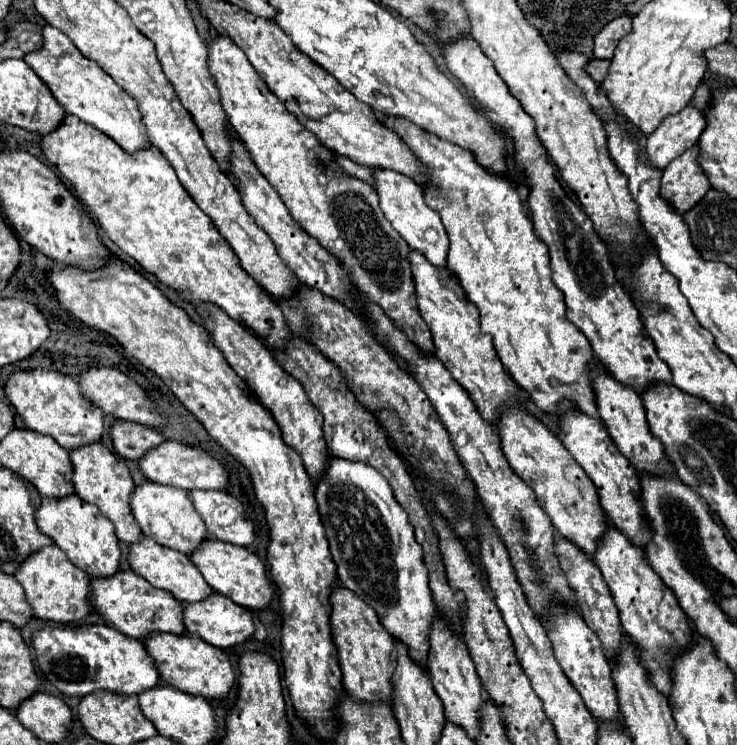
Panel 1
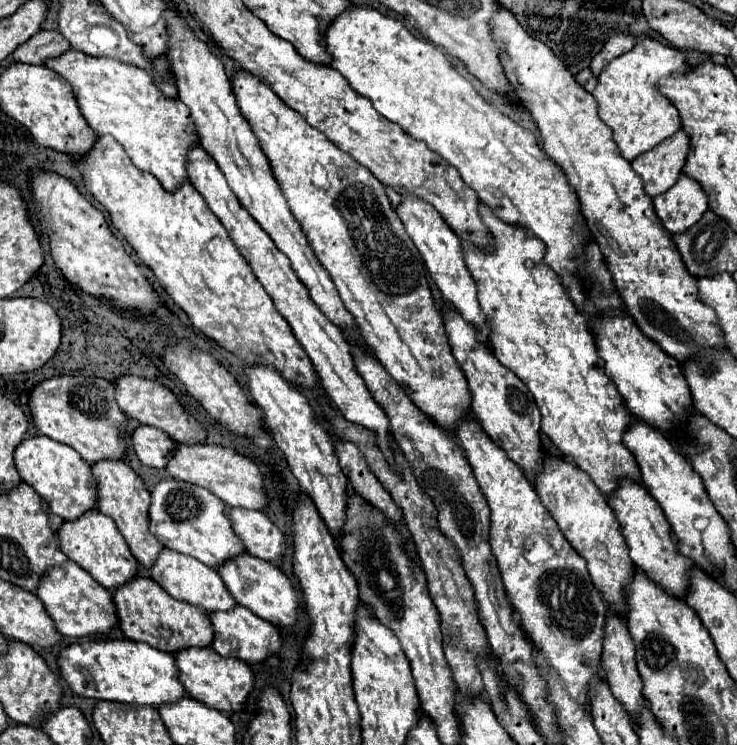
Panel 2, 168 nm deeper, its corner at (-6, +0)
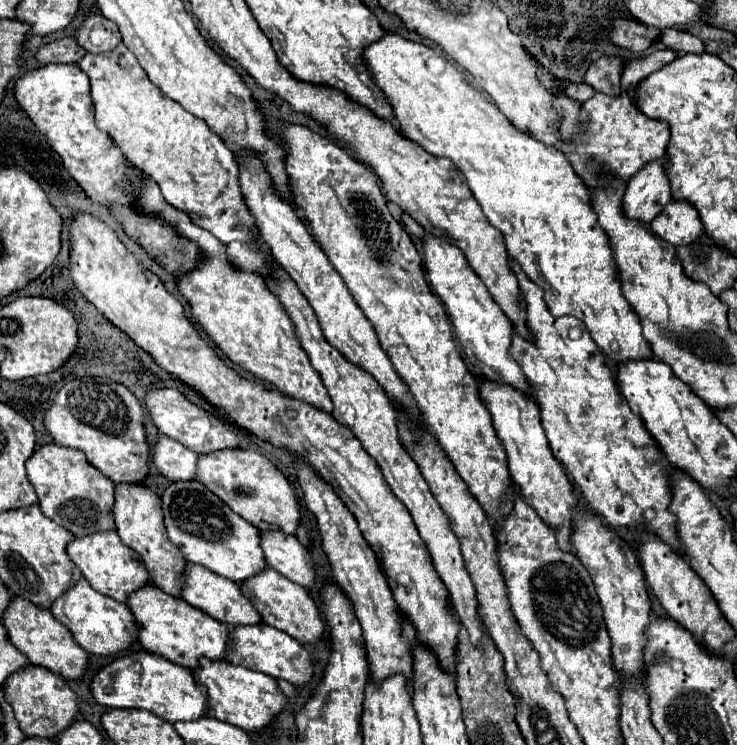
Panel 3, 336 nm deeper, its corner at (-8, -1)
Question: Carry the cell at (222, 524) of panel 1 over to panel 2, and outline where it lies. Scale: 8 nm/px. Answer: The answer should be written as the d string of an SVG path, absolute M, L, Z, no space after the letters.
M227 506L227 512L249 554L267 562L279 562L283 558L287 552L285 534L263 512L239 510L231 506Z

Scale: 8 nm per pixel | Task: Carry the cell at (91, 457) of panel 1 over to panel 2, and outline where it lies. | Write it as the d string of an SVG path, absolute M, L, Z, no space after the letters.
M97 462L93 464L93 474L99 482L97 494L99 494L99 512L113 518L119 532L129 544L131 554L137 558L137 562L145 568L151 568L163 550L163 544L149 532L149 504L151 494L145 488L143 480L125 464L125 462Z

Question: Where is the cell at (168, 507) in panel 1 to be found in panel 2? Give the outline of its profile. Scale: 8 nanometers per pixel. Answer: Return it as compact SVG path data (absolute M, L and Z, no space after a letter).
M163 480L155 486L151 498L151 532L165 548L193 556L215 570L219 570L225 562L245 554L245 546L231 526L223 500L219 500L207 488L181 480Z

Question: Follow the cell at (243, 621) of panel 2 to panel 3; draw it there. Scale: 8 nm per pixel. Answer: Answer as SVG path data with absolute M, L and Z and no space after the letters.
M265 623L235 625L233 631L229 633L229 647L231 651L225 651L225 661L231 661L233 665L243 665L243 667L247 665L247 669L287 679L293 685L303 685L313 675L313 665L303 645L293 637L289 637L287 633Z

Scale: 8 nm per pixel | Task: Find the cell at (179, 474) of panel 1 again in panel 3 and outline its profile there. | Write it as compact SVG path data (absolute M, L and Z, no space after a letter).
M219 449L197 459L197 481L209 491L221 497L237 515L247 519L259 529L279 529L283 533L295 533L299 525L297 497L287 477L261 453L245 449Z

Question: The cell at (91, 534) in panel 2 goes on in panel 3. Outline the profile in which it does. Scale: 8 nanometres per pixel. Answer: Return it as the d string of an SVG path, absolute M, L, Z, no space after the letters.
M117 531L91 533L87 537L75 537L67 545L67 555L81 569L83 577L103 595L113 597L115 601L125 601L129 593L141 589L149 583L149 573L141 561L141 557L121 543Z

